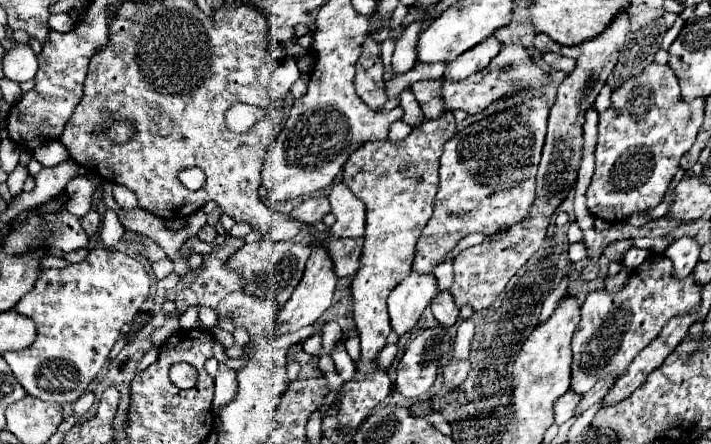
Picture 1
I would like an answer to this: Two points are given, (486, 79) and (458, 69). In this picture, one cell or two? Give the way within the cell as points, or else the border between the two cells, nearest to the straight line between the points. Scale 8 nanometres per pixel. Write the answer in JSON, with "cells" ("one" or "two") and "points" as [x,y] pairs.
{"cells":"two","points":[[443,78],[455,82],[470,78],[475,72],[484,70],[491,63],[491,60],[501,51],[502,45]]}

